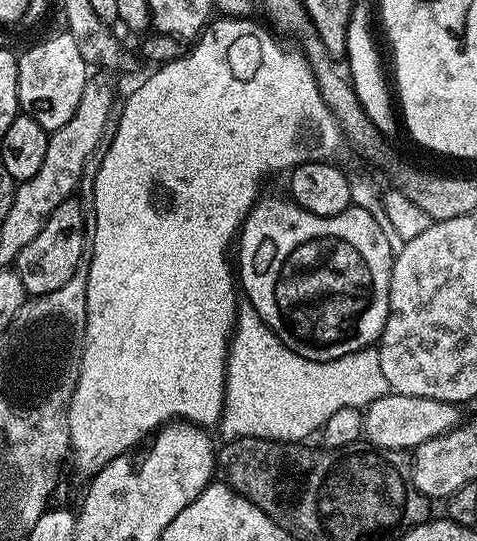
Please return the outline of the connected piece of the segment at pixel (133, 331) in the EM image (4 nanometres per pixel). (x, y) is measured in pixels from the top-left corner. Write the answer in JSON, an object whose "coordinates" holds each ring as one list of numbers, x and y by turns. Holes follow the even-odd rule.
{"coordinates":[[254,18,211,19,197,39,189,45,190,52,183,56,175,55,153,69,155,72,127,98,118,125,113,125,114,137,111,138,106,153,100,156,98,170,94,173,92,247,88,252,90,269,86,279,86,334,78,381,70,399,70,407,66,409,66,426,70,431,69,451,72,453,72,460,74,456,75,466,86,472,85,474,98,472,105,464,111,464,117,456,126,456,129,448,136,447,142,439,145,441,153,437,159,428,171,422,196,424,203,430,210,430,213,424,215,427,221,421,226,393,226,355,230,353,230,338,240,307,236,276,232,271,231,257,230,260,226,257,226,251,229,248,231,251,247,214,258,203,262,180,268,179,273,172,289,173,299,164,333,161,333,156,344,148,342,131,332,110,328,110,328,102,320,98,318,79,310,69,306,53,297,47,294,49,281,44,277,38,279,39,265,23],[154,184,162,184,163,190,170,192,170,201,166,208,158,208]]}

